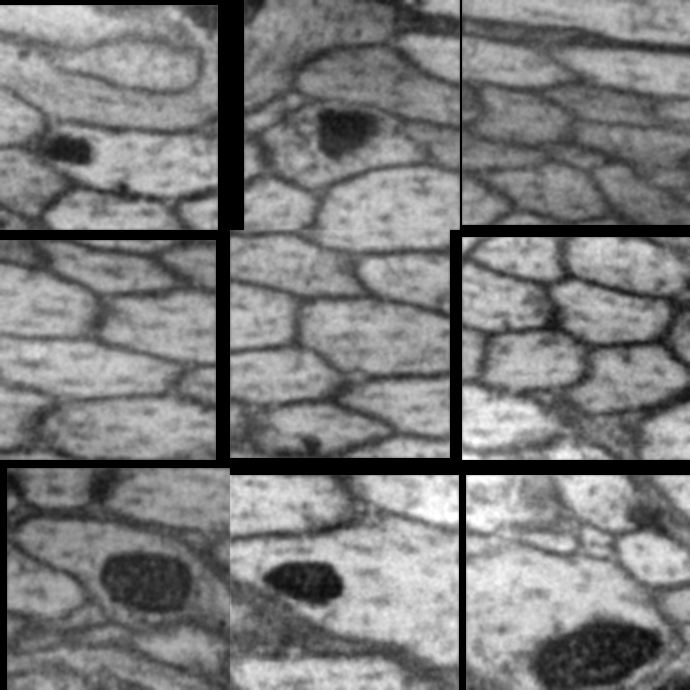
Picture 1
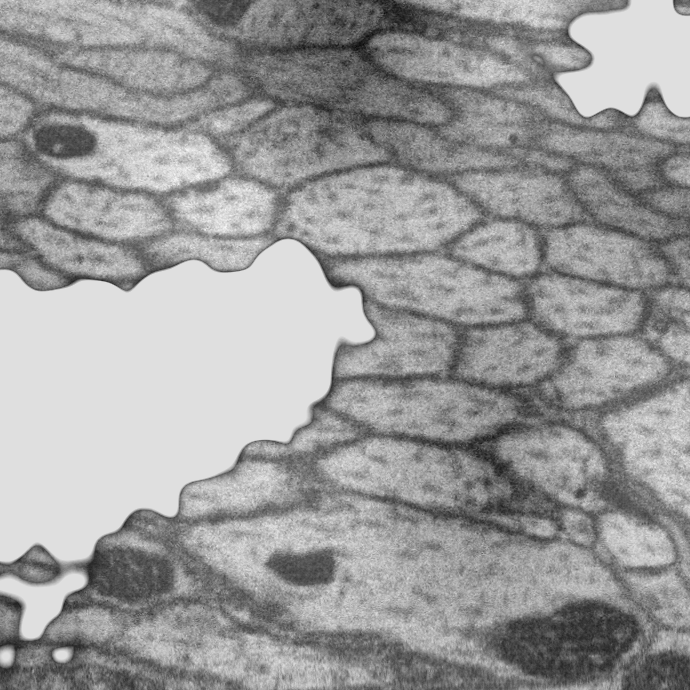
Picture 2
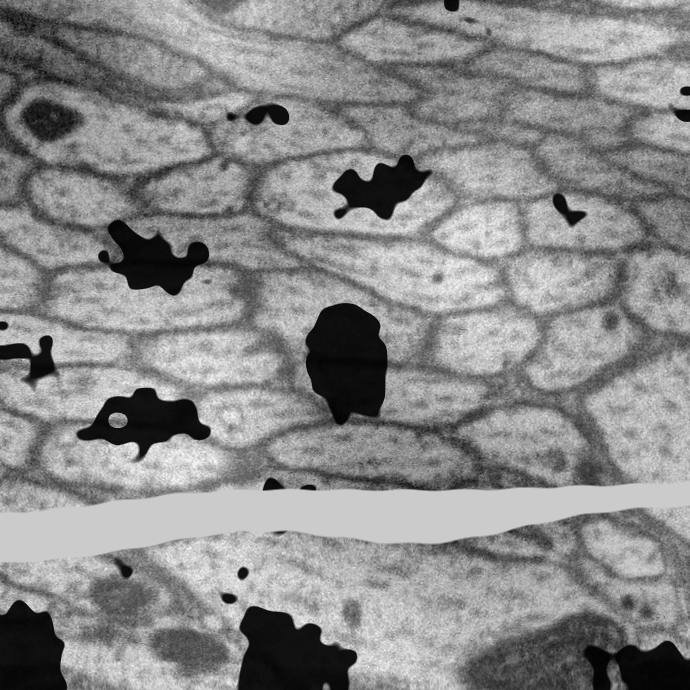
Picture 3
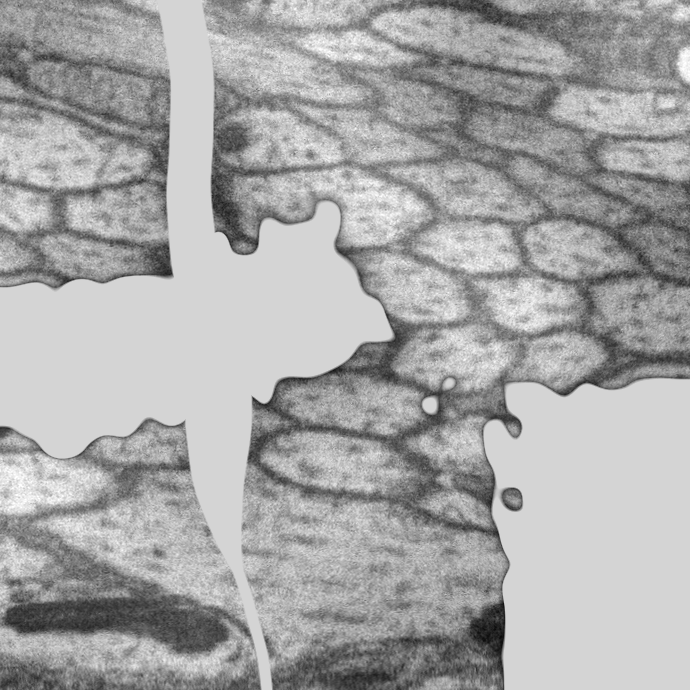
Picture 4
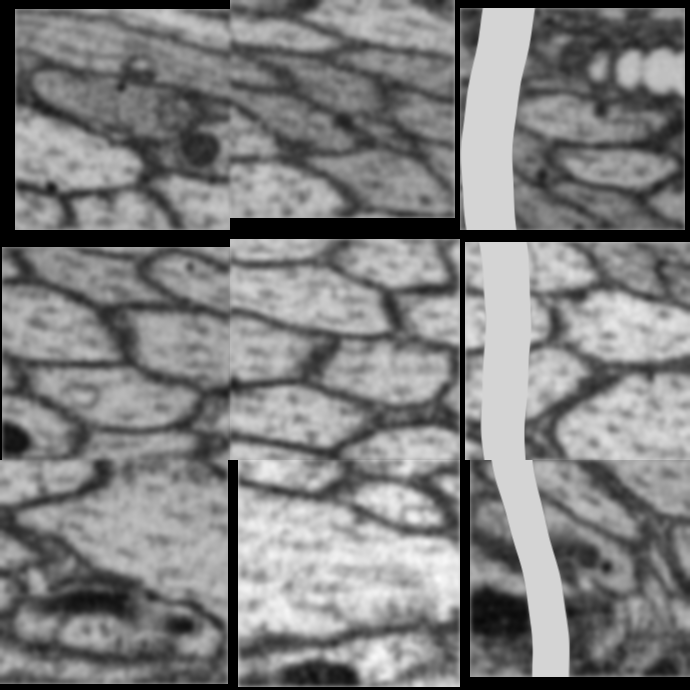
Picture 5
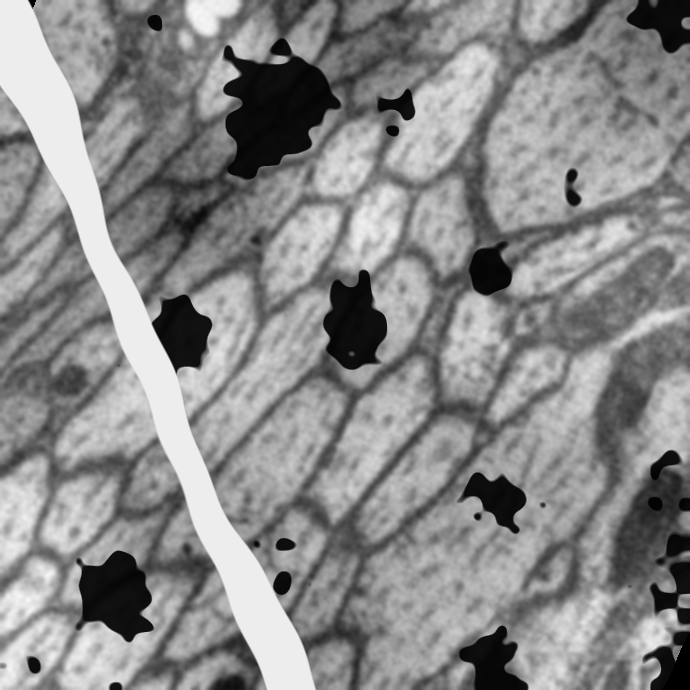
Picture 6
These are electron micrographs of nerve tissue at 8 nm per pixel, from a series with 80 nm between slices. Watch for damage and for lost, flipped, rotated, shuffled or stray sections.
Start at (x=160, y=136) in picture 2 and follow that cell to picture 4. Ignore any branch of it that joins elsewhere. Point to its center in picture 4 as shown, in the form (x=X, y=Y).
(x=18, y=142)

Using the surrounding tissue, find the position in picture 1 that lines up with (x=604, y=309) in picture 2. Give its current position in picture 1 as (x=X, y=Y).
(x=605, y=316)

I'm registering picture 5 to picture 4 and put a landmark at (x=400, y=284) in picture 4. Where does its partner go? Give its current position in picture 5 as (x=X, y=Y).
(x=348, y=297)

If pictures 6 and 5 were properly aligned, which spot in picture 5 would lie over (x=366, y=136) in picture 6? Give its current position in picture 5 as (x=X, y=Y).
(x=555, y=270)

